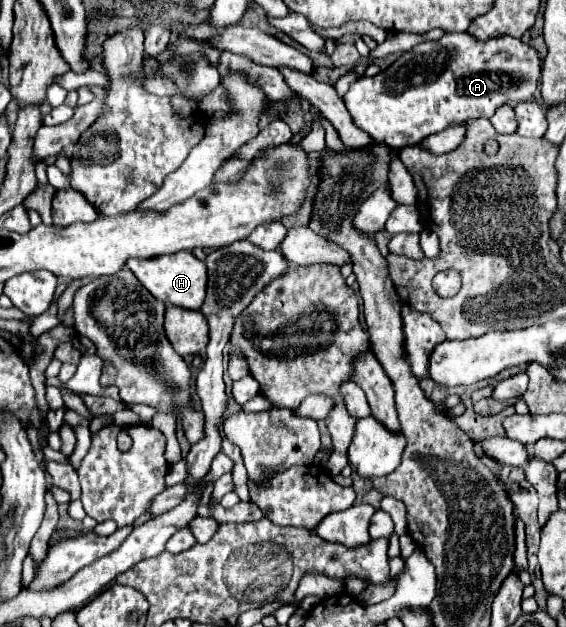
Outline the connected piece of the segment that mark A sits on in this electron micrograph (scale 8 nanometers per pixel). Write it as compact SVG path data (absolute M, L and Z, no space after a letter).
M444 34L438 42L422 42L404 52L378 76L362 76L360 80L352 82L348 92L344 94L344 104L354 124L362 132L366 132L372 140L386 142L392 148L400 150L404 146L416 146L426 136L442 132L452 124L464 124L468 118L490 118L502 104L532 100L538 88L540 66L542 62L536 52L522 40L504 36L504 40L488 40L488 44L480 44L480 40L472 40L472 36L468 34Z

